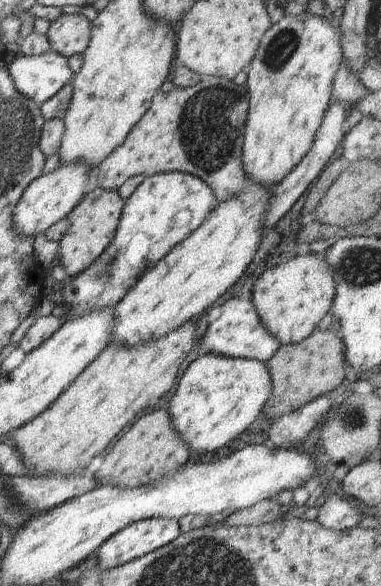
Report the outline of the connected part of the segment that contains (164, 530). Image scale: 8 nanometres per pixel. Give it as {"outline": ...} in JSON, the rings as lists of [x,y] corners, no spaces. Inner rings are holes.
{"outline":[[[158,517],[136,521],[120,529],[116,534],[108,538],[108,540],[105,540],[90,562],[97,564],[98,570],[116,568],[117,566],[146,556],[149,552],[172,542],[178,536],[180,536],[180,523],[176,519],[170,520]]]}

